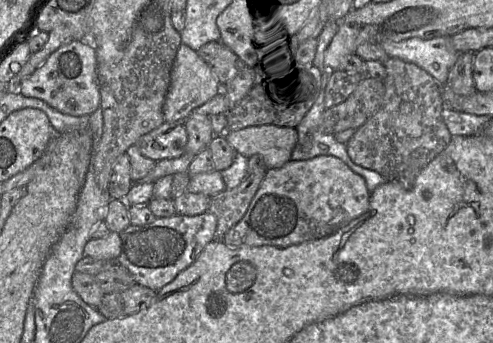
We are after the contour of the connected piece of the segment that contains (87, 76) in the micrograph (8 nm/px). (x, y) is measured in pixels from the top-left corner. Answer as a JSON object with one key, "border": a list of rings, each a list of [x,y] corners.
{"border":[[[73,39],[51,53],[45,62],[20,83],[20,92],[26,97],[38,98],[51,107],[72,116],[89,116],[100,107],[100,87],[98,83],[97,56],[94,47],[82,40]]]}

